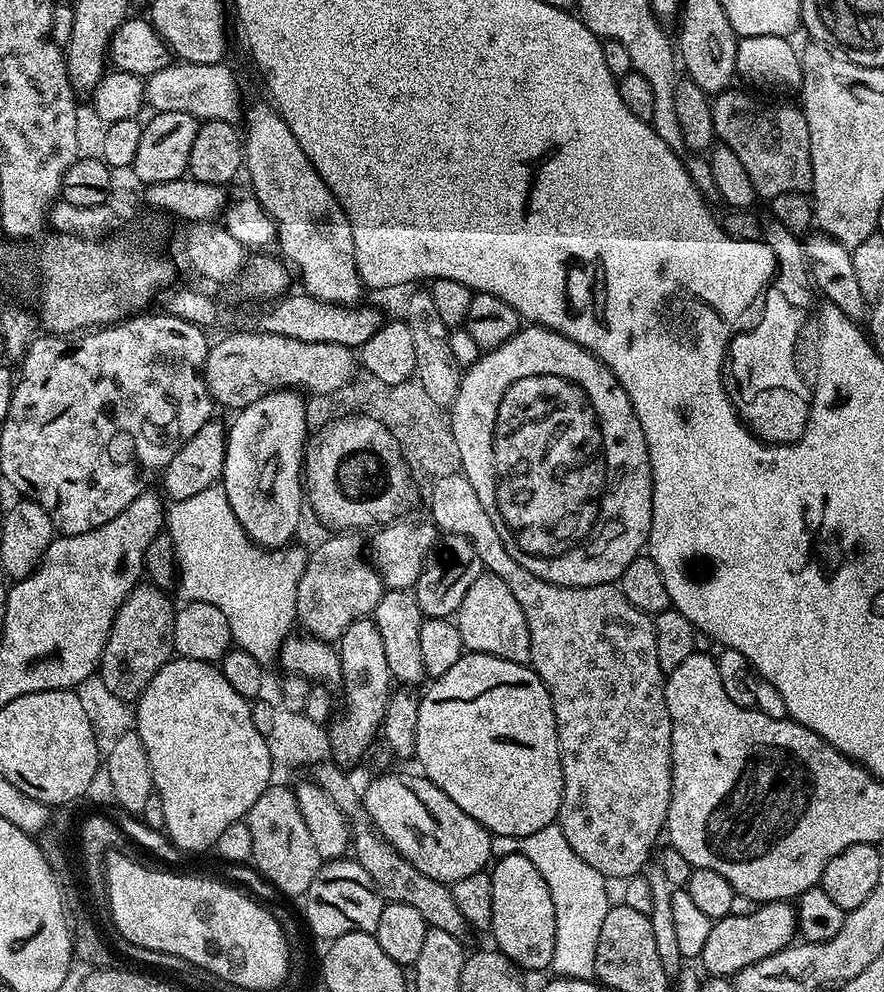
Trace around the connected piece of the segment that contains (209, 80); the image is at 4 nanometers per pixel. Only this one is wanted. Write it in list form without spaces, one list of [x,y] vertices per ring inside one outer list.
[[[173,62],[168,64],[158,74],[147,77],[144,80],[144,99],[147,107],[153,113],[158,112],[181,112],[190,114],[197,122],[206,120],[221,120],[236,124],[241,119],[242,107],[240,108],[240,96],[236,93],[236,76],[227,68],[227,63],[219,64],[185,64]]]

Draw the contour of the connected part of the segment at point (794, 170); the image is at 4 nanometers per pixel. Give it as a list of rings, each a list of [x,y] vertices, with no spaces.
[[[729,86],[722,92],[715,93],[711,97],[712,102],[712,117],[714,118],[714,130],[716,131],[716,140],[719,143],[725,144],[730,150],[734,150],[734,158],[739,158],[742,162],[742,167],[746,169],[746,174],[750,174],[750,182],[754,182],[754,190],[757,197],[771,198],[778,194],[794,194],[802,192],[805,194],[811,193],[812,190],[812,159],[810,158],[810,130],[806,126],[806,118],[804,117],[803,107],[792,104],[771,104],[768,100],[759,100],[751,91],[739,92],[736,86]]]

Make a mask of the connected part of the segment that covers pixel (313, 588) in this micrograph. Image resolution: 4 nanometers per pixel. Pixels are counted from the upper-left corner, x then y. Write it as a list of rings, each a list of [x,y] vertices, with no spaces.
[[[340,530],[328,535],[332,536],[308,552],[306,570],[298,582],[296,620],[307,635],[336,642],[355,620],[371,617],[386,587],[383,577],[366,559],[366,540],[359,531]]]

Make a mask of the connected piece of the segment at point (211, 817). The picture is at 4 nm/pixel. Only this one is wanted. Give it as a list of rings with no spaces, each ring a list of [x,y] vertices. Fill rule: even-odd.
[[[173,658],[150,678],[146,690],[134,704],[134,731],[150,758],[154,795],[162,798],[166,814],[164,832],[181,853],[215,849],[222,830],[244,820],[250,806],[267,790],[271,780],[271,756],[265,733],[252,717],[253,706],[238,694],[215,663]]]

